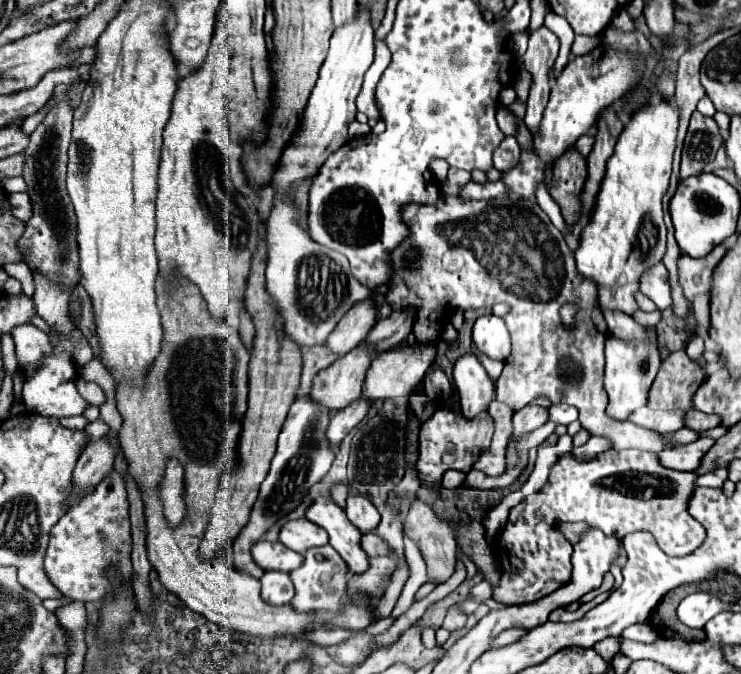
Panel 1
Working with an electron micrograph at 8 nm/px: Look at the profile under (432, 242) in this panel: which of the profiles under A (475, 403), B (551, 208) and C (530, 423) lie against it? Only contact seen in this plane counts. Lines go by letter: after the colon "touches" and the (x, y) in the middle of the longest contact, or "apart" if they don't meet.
A: touches (494, 389)
B: touches (548, 217)
C: touches (522, 407)

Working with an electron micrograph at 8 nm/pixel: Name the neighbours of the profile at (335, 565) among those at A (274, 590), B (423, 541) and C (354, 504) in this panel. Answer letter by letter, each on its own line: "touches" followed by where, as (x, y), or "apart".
A: touches (293, 586)
B: apart
C: apart

